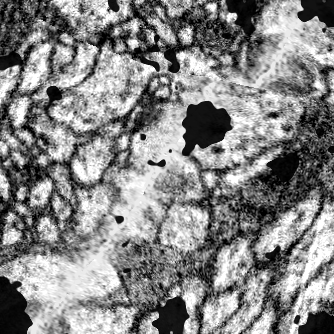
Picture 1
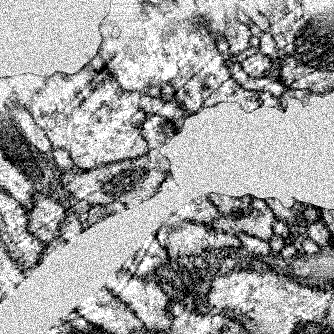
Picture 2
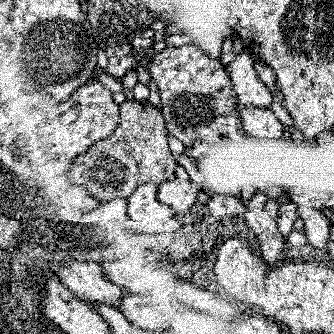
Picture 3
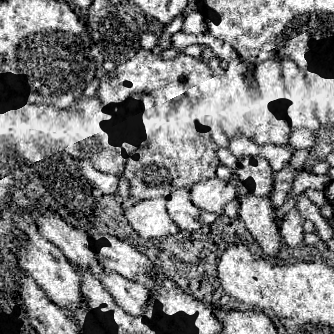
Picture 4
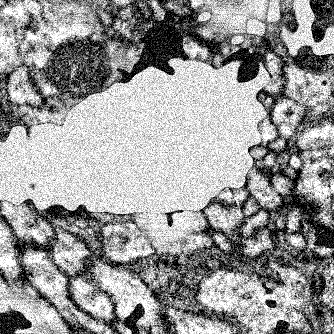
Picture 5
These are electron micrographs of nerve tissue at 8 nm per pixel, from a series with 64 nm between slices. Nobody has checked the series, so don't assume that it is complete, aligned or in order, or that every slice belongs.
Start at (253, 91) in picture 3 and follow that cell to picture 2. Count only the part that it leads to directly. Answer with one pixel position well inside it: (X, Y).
(256, 67)

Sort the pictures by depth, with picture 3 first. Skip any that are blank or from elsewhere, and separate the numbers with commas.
3, 4, 1, 5, 2

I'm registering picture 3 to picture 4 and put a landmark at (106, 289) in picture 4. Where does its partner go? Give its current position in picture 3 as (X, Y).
(108, 305)

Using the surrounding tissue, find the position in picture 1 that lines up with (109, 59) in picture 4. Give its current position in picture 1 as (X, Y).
(221, 59)

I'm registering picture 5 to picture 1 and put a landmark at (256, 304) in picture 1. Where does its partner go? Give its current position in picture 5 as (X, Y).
(62, 304)

